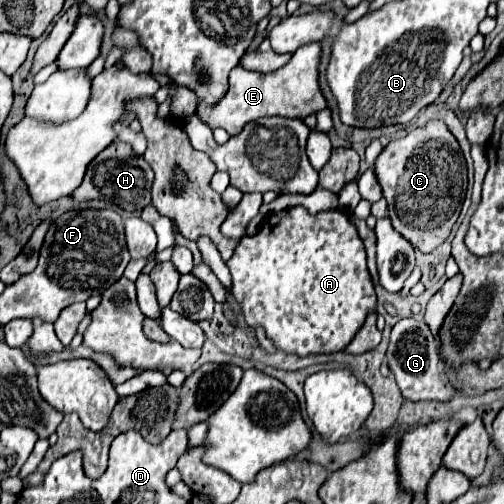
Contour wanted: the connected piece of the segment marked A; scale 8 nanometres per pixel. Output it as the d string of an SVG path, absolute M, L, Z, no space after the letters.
M297 205L267 213L255 235L241 237L227 267L233 279L231 293L237 299L247 325L251 329L261 327L273 345L285 353L307 357L343 351L363 327L367 315L375 313L377 307L377 293L367 269L363 239L351 217L341 209L311 215L305 207Z

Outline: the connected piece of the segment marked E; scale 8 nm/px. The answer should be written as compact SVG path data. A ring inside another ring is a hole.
M321 43L301 45L291 61L273 73L253 73L237 65L229 73L229 89L227 93L213 105L199 101L197 117L209 127L223 127L227 133L237 135L245 123L255 121L265 115L283 115L283 117L307 117L319 109L327 107L327 99L319 87L319 61L321 61Z

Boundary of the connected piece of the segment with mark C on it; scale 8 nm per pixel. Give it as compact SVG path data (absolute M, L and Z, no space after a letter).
M429 121L403 139L391 141L375 161L375 173L387 199L389 219L423 253L439 247L451 233L467 191L467 165L459 141L443 121Z

